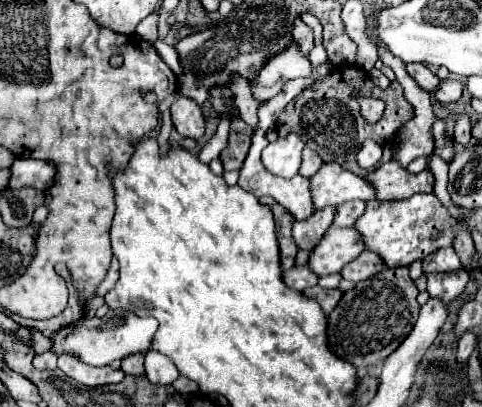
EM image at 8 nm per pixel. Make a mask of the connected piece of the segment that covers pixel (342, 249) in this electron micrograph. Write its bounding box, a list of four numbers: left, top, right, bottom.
[309,226,363,276]

